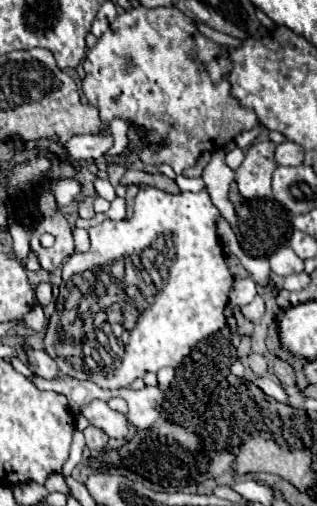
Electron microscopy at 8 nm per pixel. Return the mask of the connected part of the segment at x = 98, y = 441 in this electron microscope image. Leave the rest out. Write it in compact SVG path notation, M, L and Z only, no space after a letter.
M86 427L84 431L84 439L86 439L86 447L88 449L106 449L108 443L108 435L104 435L104 431L96 429L96 427Z

